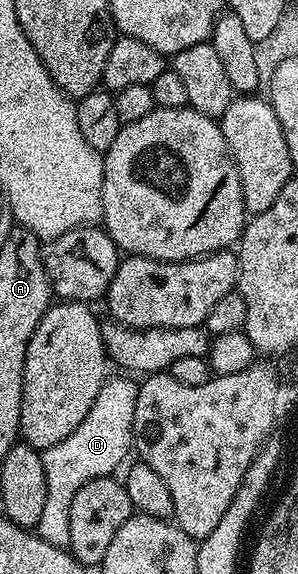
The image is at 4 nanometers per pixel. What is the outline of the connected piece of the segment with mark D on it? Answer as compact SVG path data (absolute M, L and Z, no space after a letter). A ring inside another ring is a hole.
M108 378L101 393L97 393L97 401L93 401L93 409L89 409L85 421L81 421L81 425L77 425L69 437L42 452L47 491L41 521L35 531L43 540L66 548L69 545L69 505L77 489L94 479L114 476L115 470L124 466L123 458L127 450L130 452L133 447L138 392L136 380Z

